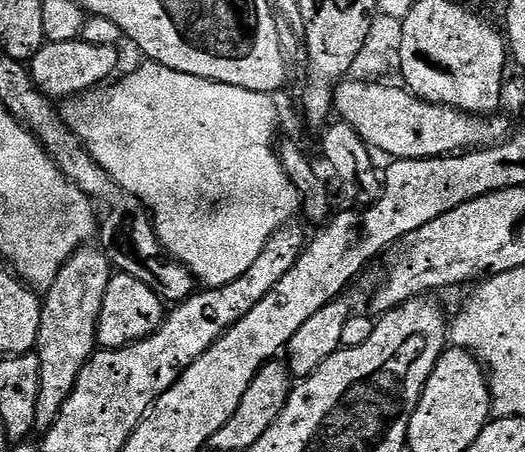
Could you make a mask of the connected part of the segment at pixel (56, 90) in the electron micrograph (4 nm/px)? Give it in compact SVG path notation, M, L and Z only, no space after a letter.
M82 38L74 41L45 43L44 47L38 49L38 53L30 61L32 79L36 83L36 88L43 95L47 95L49 99L53 101L67 101L107 84L117 74L117 72L115 73L116 66L120 63L118 52L119 50L116 47L111 47L110 45L90 45Z

